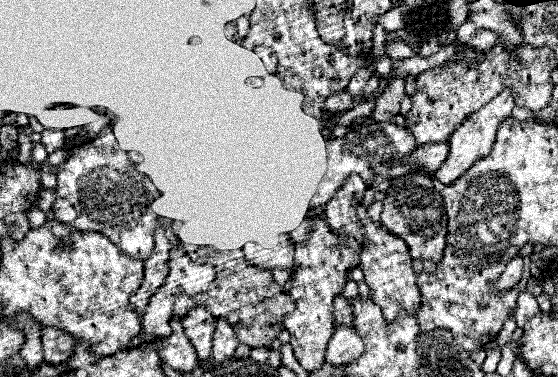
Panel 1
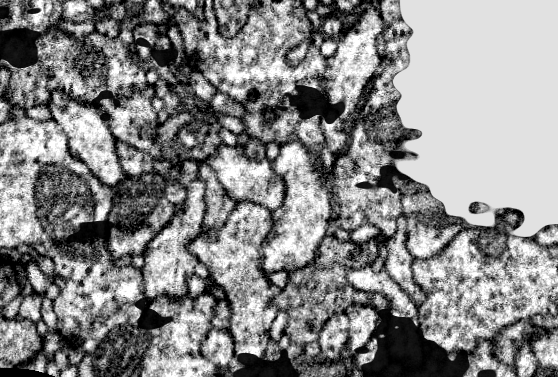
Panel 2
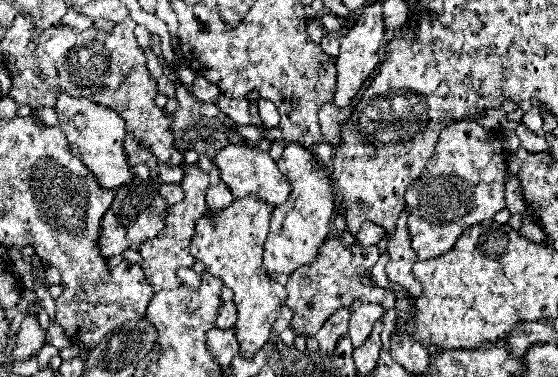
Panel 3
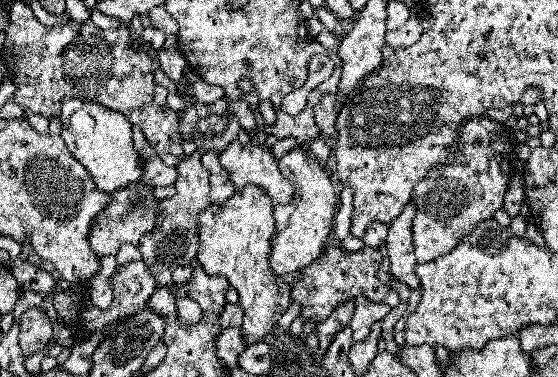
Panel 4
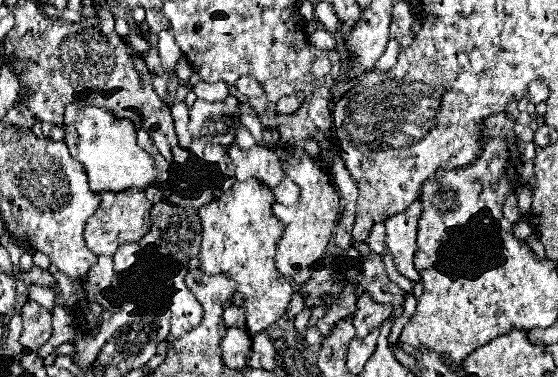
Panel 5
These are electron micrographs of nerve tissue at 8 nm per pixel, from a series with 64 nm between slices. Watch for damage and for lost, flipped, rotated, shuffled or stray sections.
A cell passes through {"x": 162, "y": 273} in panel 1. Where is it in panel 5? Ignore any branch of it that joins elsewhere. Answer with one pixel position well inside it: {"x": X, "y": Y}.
{"x": 401, "y": 230}

